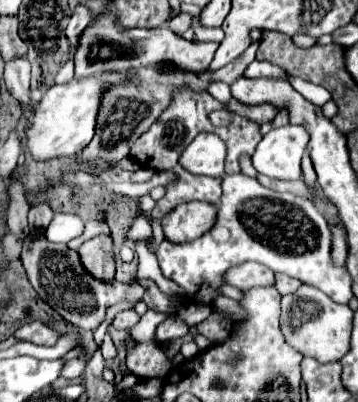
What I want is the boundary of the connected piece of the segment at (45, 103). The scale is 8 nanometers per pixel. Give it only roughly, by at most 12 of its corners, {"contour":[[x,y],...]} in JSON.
{"contour":[[126,74],[52,86],[28,118],[34,160],[80,154],[102,90]]}

